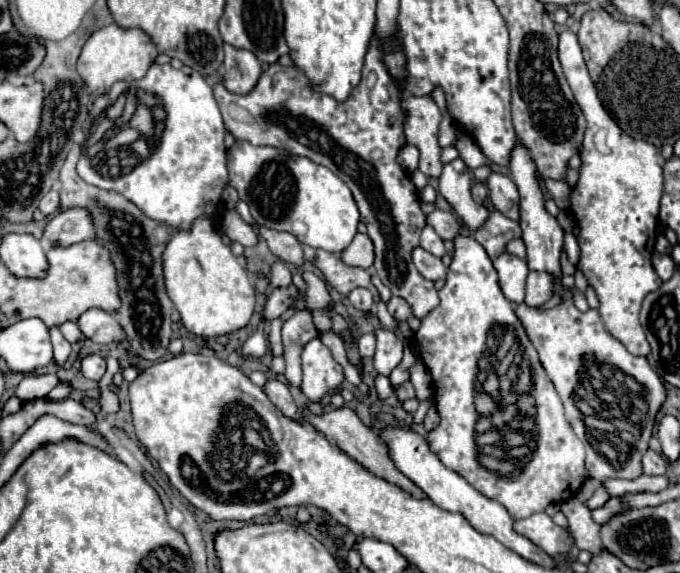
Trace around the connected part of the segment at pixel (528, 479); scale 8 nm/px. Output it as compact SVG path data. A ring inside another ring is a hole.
M460 234L454 240L454 258L448 268L446 284L440 290L440 304L420 320L420 328L414 334L414 350L432 376L434 400L440 414L440 424L428 434L428 446L444 466L458 472L484 496L500 502L514 520L520 520L544 512L548 504L562 504L578 494L588 478L584 466L586 452L564 416L558 392L546 376L538 352L530 344L530 366L536 368L536 450L528 458L524 456L524 466L516 466L522 462L514 462L512 468L484 468L480 464L480 450L476 444L476 422L480 416L474 408L474 378L478 360L486 350L488 332L500 324L512 324L516 338L522 344L530 344L520 320L512 314L512 304L500 290L498 274L486 250L474 238Z

